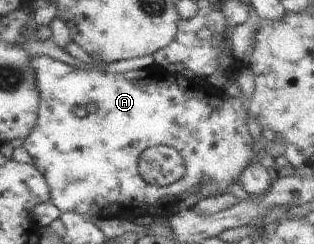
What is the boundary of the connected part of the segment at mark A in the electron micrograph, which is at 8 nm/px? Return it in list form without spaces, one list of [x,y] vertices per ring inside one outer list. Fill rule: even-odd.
[[[48,56],[32,57],[32,65],[35,69],[36,87],[40,96],[40,103],[37,122],[22,147],[31,156],[34,167],[45,177],[51,194],[49,202],[62,213],[75,212],[83,214],[85,217],[89,214],[99,213],[101,216],[134,221],[136,218],[146,216],[153,218],[153,205],[156,205],[164,207],[168,213],[172,214],[176,207],[191,208],[192,205],[197,204],[204,198],[225,194],[229,191],[227,189],[229,185],[237,184],[238,178],[244,169],[258,160],[252,151],[254,141],[245,122],[247,116],[245,107],[241,105],[237,98],[230,97],[223,90],[199,89],[199,87],[194,87],[191,81],[185,79],[181,74],[169,72],[165,68],[156,65],[123,74],[96,71],[95,69],[77,69],[77,67],[71,67],[67,63],[62,63]],[[154,146],[170,146],[179,151],[185,161],[185,178],[165,187],[151,186],[141,178],[138,167],[139,157],[144,150]]]

